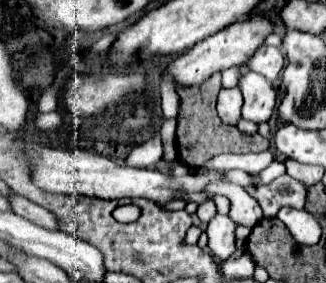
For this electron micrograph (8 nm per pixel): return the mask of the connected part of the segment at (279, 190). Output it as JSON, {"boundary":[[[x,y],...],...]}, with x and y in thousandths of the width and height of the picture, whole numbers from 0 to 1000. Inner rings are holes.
{"boundary":[[[880,615],[837,636],[819,657],[752,664],[752,671],[764,693],[776,693],[794,714],[813,770],[844,770],[862,728],[929,735],[936,693],[942,693],[942,664]]]}

